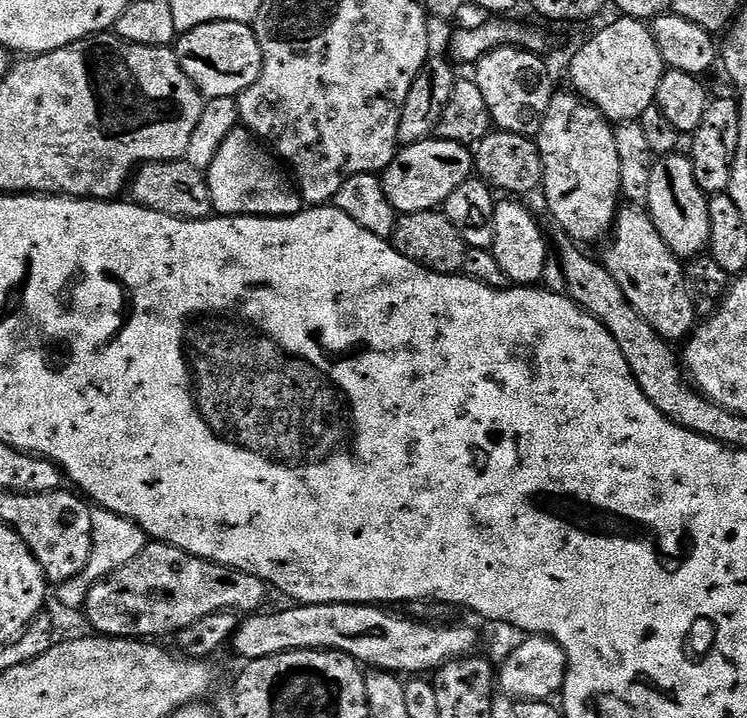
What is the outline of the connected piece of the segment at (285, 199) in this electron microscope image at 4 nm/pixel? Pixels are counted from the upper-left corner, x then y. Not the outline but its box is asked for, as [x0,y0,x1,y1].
[206,126,302,216]

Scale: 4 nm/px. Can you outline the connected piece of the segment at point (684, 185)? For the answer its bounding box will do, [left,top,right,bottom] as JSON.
[646,155,710,262]

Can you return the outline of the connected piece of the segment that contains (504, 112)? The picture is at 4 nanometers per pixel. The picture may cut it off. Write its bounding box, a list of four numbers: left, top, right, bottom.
[474,48,554,137]

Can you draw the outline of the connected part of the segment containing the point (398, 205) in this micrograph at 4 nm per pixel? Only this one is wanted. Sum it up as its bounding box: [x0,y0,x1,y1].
[382,138,474,213]

